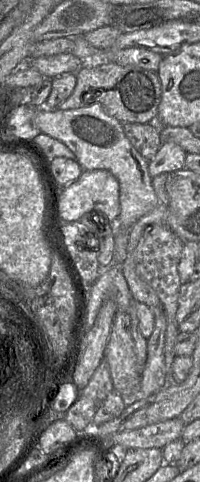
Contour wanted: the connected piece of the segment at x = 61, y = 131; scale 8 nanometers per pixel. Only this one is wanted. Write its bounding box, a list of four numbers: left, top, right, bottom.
[32,103,157,236]

